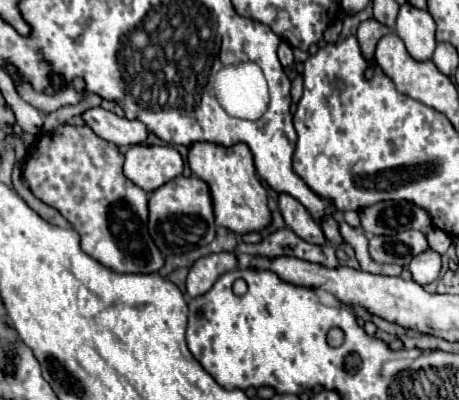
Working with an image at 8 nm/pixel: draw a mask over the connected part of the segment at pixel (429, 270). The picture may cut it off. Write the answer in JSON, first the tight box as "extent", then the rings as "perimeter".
{"extent":[409,249,441,285],"perimeter":[[[433,249],[423,251],[421,255],[413,257],[413,261],[409,263],[409,271],[413,275],[413,281],[419,285],[435,281],[439,277],[439,269],[441,269],[441,255],[435,253]]]}

